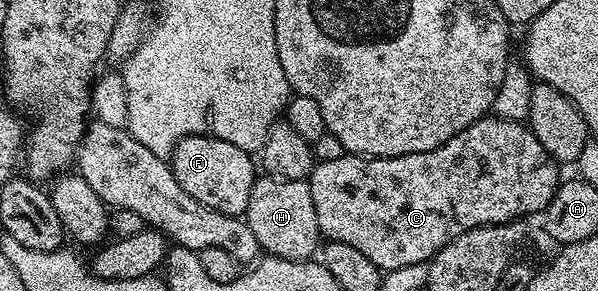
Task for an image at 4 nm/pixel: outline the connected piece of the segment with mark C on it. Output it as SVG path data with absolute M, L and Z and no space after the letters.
M488 116L477 119L473 124L469 124L469 128L457 132L457 136L445 140L445 144L441 144L429 152L413 152L392 158L368 158L347 154L341 160L315 162L311 168L309 181L311 183L311 195L313 196L313 208L317 208L317 224L319 225L320 235L332 242L350 244L352 248L358 248L364 256L369 256L369 260L373 260L373 264L377 264L380 270L386 272L405 268L406 265L421 265L430 262L431 257L438 250L445 248L445 244L449 244L449 240L457 240L457 236L461 236L473 228L496 226L497 224L523 220L526 219L526 214L542 215L543 211L547 209L549 200L553 200L553 196L559 187L561 181L559 170L561 170L560 163L551 158L549 152L545 152L545 148L541 148L537 136L533 136L530 126L522 121Z

